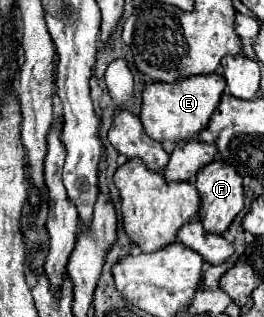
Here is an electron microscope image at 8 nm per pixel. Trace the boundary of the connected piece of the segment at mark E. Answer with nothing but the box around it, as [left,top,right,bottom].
[140,74,226,142]

